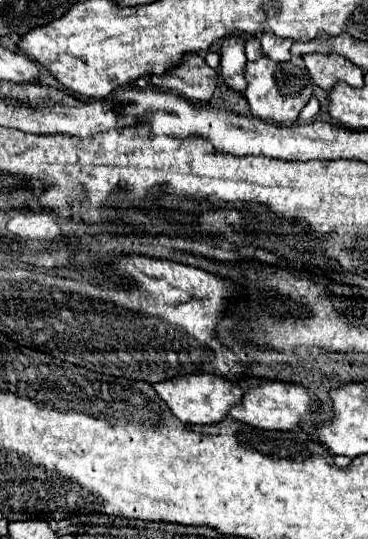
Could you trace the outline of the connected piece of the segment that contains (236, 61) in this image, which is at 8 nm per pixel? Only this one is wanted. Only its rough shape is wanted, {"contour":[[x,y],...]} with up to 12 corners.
{"contour":[[228,37],[220,49],[226,85],[246,89],[242,37]]}

